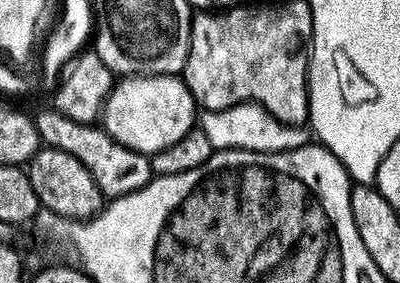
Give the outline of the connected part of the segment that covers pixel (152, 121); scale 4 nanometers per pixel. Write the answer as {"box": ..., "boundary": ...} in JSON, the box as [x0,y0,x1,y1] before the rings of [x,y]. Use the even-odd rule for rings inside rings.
{"box":[99,75,199,154],"boundary":[[[180,75],[127,76],[118,79],[99,117],[105,133],[131,150],[152,154],[179,142],[195,127],[199,108]]]}

